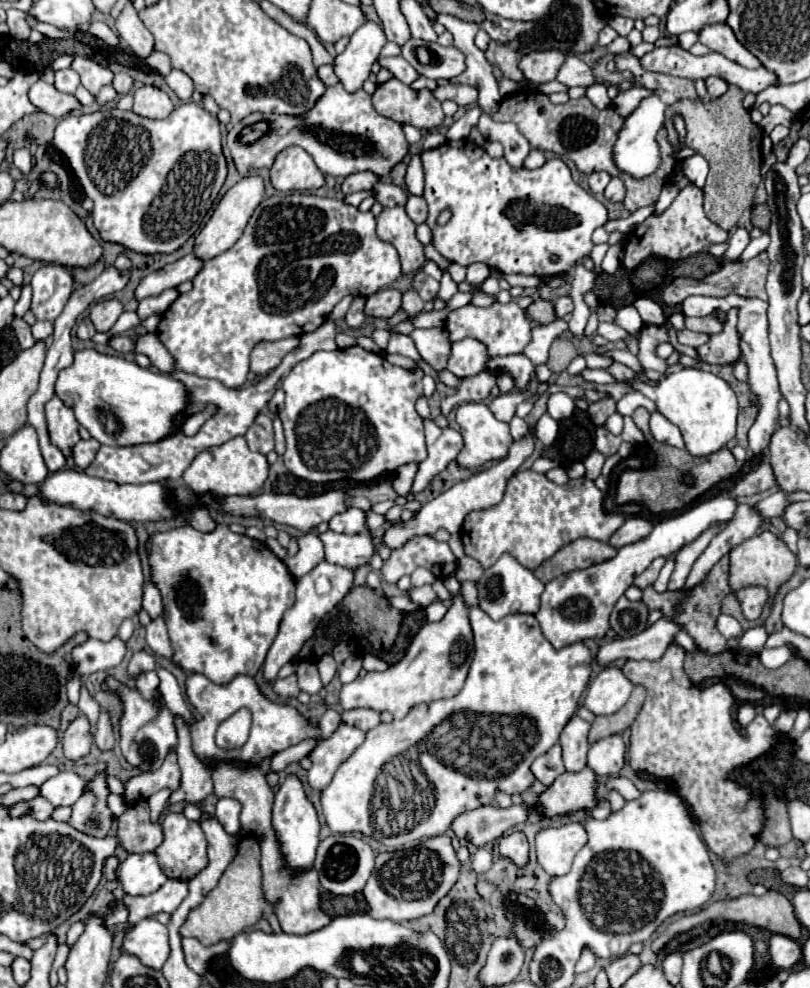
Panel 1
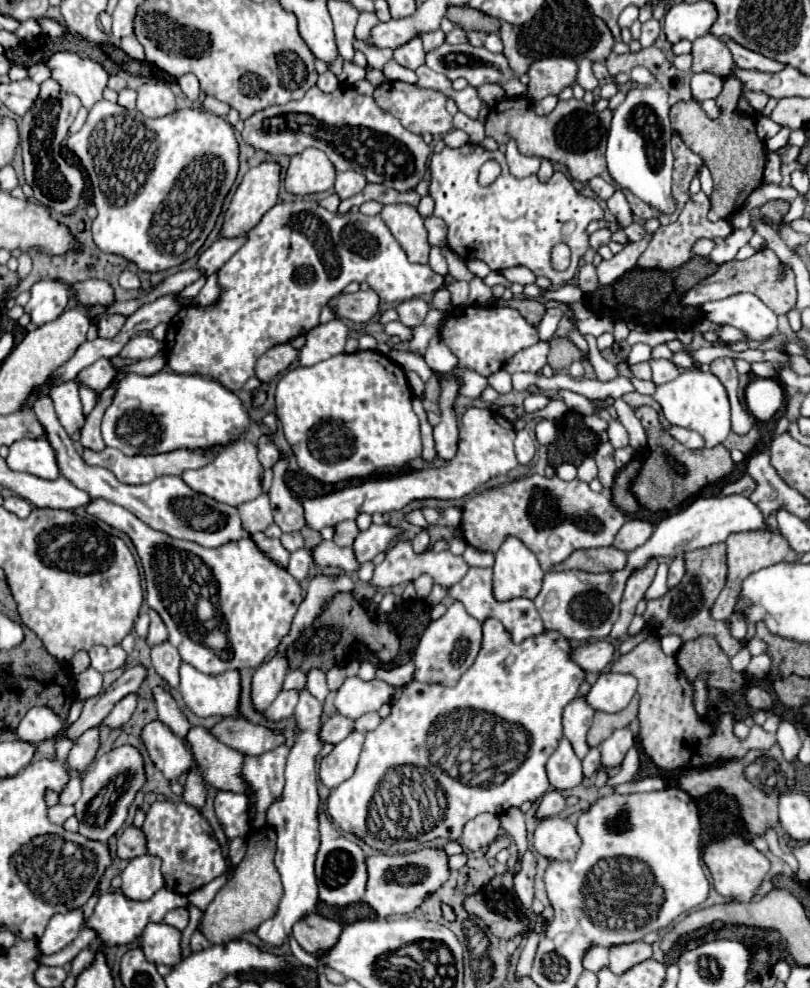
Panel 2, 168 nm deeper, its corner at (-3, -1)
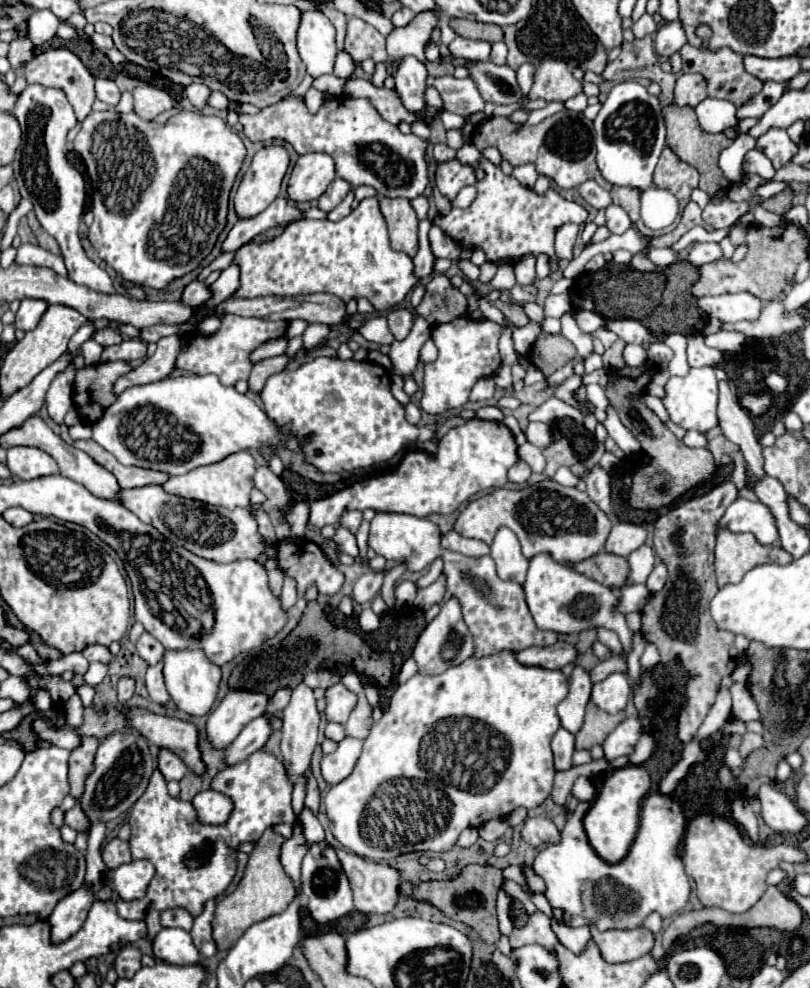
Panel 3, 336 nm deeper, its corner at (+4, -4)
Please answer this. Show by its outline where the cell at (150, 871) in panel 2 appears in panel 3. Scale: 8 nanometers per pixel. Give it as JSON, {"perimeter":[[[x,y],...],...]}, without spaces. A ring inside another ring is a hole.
{"perimeter":[[[133,860],[113,870],[113,890],[121,900],[141,900],[153,876],[155,866],[149,860]]]}

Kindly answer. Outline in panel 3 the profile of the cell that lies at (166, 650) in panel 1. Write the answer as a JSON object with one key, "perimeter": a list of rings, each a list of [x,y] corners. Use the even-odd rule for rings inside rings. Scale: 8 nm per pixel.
{"perimeter":[[[163,662],[149,666],[149,670],[147,670],[147,692],[149,692],[151,700],[157,704],[165,704],[169,700],[169,692],[165,688],[165,680],[163,680]]]}

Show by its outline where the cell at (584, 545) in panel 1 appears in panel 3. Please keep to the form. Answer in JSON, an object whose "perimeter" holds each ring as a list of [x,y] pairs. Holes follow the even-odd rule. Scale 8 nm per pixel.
{"perimeter":[[[601,552],[597,556],[591,556],[589,560],[577,562],[573,564],[573,568],[581,574],[585,574],[587,578],[605,584],[611,590],[619,590],[627,584],[627,576],[629,576],[629,562],[623,556],[617,554],[609,554],[609,552]]]}

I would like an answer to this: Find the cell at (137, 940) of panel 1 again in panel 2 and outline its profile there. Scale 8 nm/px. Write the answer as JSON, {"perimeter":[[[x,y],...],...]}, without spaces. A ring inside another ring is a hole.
{"perimeter":[[[148,923],[140,949],[154,965],[176,965],[180,963],[180,931],[166,923]]]}

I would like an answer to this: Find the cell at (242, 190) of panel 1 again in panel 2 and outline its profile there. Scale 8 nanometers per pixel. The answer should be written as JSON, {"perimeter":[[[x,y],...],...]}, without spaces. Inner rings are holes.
{"perimeter":[[[260,163],[258,167],[252,167],[242,183],[238,185],[230,207],[224,215],[224,223],[220,229],[220,237],[240,237],[240,233],[248,233],[260,219],[262,215],[276,205],[278,199],[278,189],[280,189],[280,165],[278,163]]]}

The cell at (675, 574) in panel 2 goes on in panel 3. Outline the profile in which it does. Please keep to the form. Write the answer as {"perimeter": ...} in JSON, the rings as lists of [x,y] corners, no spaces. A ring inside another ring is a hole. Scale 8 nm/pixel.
{"perimeter":[[[659,562],[659,564],[653,568],[653,572],[649,574],[645,586],[647,586],[649,592],[659,592],[659,590],[665,586],[665,582],[667,582],[667,568],[665,568],[663,562]]]}

